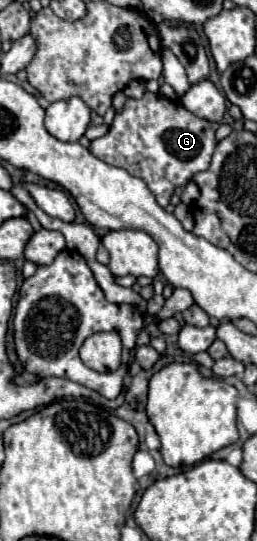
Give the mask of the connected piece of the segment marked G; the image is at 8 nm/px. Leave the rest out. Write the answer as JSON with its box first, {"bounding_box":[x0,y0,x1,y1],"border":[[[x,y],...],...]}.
{"bounding_box":[89,91,219,207],"border":[[[145,91],[141,99],[125,101],[123,109],[115,113],[107,135],[93,139],[89,143],[89,151],[101,161],[141,177],[155,195],[157,203],[167,207],[175,187],[185,187],[197,173],[209,167],[217,145],[217,127],[219,123],[195,117],[179,101]]]}

